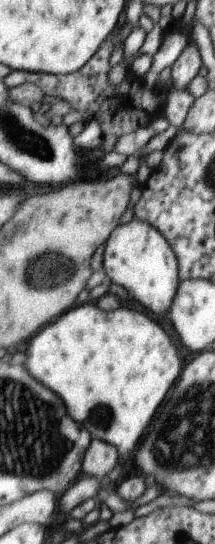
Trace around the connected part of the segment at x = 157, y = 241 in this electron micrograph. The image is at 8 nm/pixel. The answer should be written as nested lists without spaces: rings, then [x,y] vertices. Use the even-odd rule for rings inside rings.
[[[135,217],[126,224],[118,225],[105,243],[102,268],[108,280],[124,286],[145,310],[167,318],[182,280],[177,253],[156,226]]]

